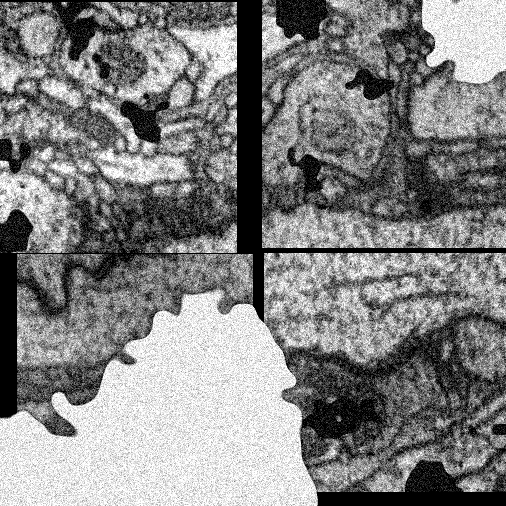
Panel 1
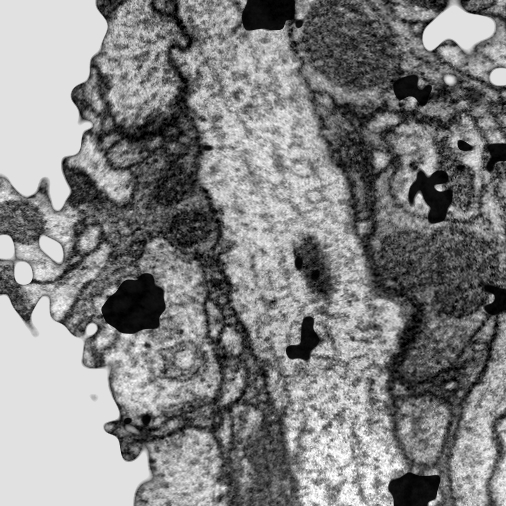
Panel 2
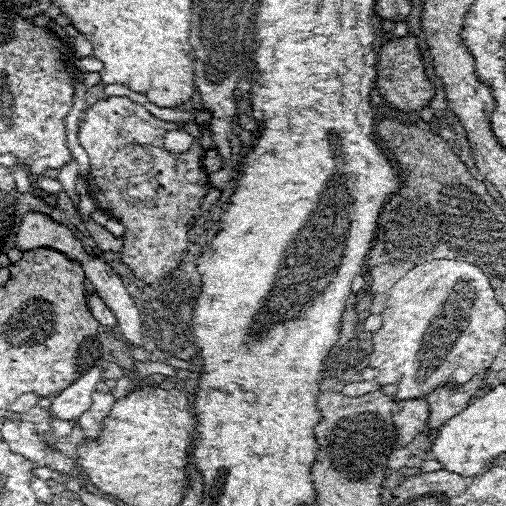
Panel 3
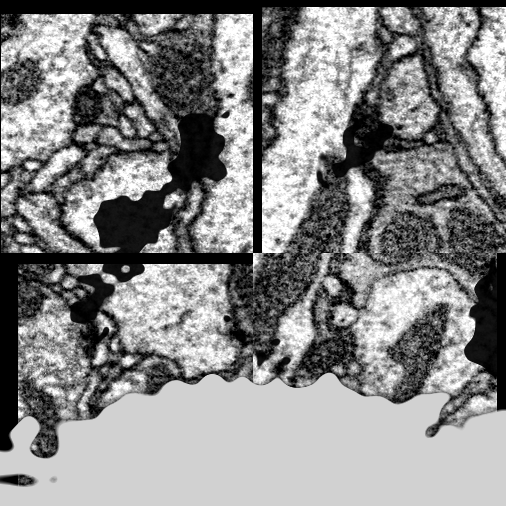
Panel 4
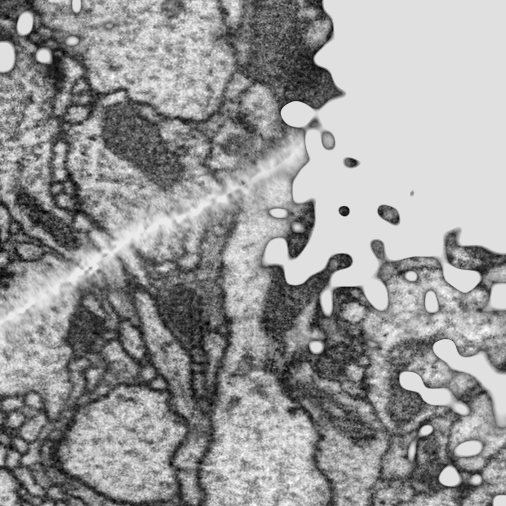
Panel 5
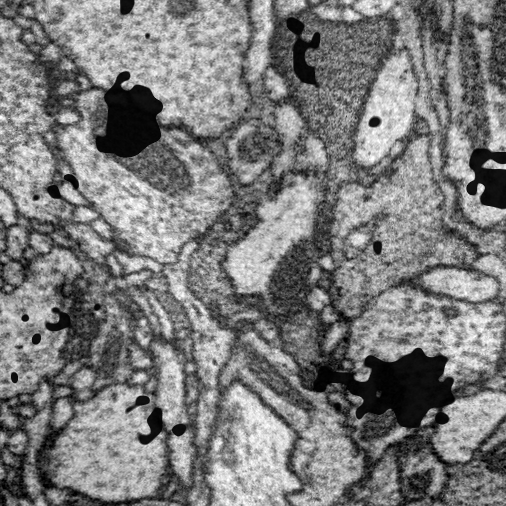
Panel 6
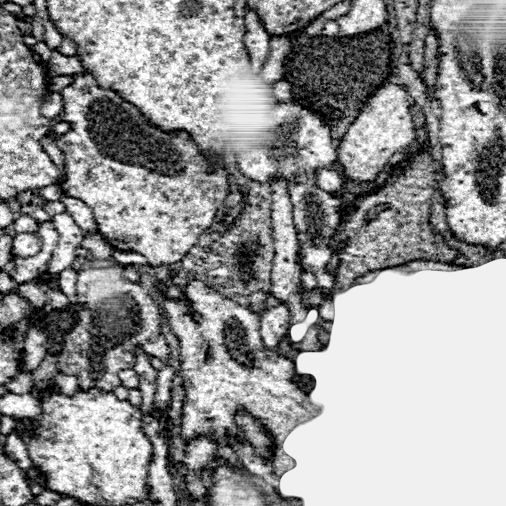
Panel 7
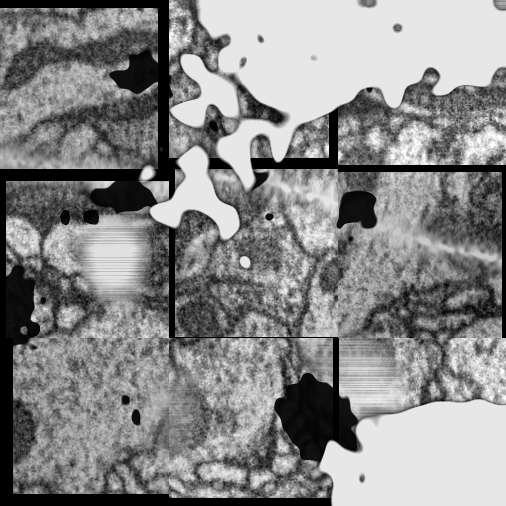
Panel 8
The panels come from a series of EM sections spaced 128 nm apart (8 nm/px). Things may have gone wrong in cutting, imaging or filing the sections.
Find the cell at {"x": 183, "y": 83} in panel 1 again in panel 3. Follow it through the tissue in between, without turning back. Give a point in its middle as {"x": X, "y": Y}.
{"x": 103, "y": 314}

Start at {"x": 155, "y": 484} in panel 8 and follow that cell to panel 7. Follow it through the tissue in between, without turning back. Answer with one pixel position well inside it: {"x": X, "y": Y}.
{"x": 55, "y": 84}

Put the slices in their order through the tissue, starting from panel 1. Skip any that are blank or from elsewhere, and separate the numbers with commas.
1, 2, 3, 4, 5, 6, 7, 8

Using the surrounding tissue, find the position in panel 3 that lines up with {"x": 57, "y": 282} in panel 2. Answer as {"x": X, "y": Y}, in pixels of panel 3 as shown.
{"x": 54, "y": 237}

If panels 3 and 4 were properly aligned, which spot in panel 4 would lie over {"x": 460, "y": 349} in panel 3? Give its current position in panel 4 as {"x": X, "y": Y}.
{"x": 450, "y": 357}

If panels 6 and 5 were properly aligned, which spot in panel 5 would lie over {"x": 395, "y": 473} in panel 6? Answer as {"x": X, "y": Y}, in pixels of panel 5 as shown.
{"x": 404, "y": 476}

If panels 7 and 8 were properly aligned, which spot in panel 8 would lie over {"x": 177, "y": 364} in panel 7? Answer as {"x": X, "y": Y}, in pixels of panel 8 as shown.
{"x": 386, "y": 301}

